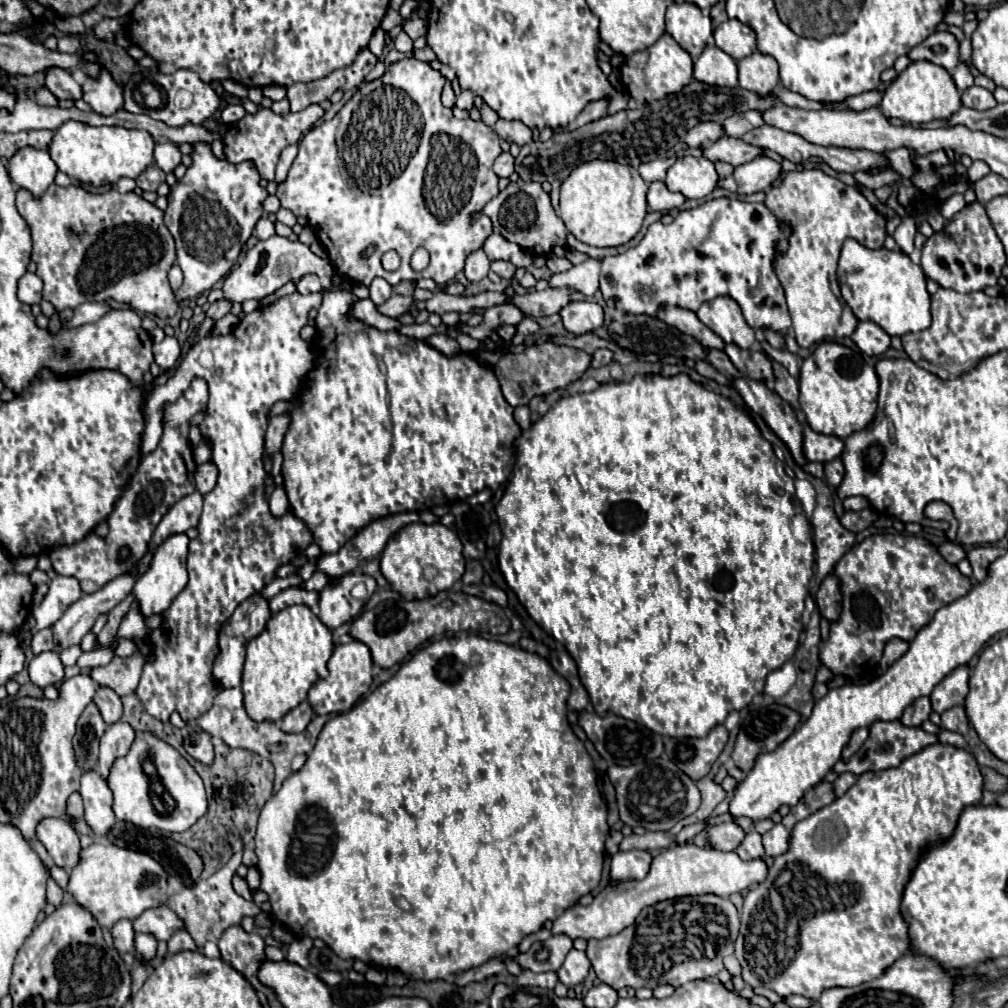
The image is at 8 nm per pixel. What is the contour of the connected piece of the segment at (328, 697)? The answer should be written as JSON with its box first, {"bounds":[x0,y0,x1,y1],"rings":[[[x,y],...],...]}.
{"bounds":[308,640,372,714],"rings":[[[350,640],[346,644],[338,644],[334,648],[334,654],[328,662],[328,678],[322,678],[318,682],[314,682],[314,686],[308,692],[308,702],[312,704],[316,714],[340,714],[340,712],[348,712],[364,694],[367,694],[372,684],[372,654],[370,648],[358,640]]]}

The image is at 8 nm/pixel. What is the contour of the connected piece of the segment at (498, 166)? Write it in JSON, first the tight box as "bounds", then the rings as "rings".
{"bounds":[494,152,514,178],"rings":[[[502,152],[494,162],[494,174],[498,178],[510,178],[512,172],[514,172],[514,158],[510,152]]]}

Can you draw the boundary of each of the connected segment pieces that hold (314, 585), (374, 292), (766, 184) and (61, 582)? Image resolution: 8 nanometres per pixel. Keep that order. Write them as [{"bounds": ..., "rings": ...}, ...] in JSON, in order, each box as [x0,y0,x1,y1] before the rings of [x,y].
[{"bounds":[304,572,330,592],"rings":[[[314,572],[314,574],[312,574],[312,578],[304,582],[304,588],[306,588],[306,590],[322,592],[328,584],[330,584],[330,578],[328,578],[326,574],[322,574],[322,572]]]},{"bounds":[370,278,392,306],"rings":[[[376,278],[372,284],[370,284],[370,300],[380,306],[384,304],[384,300],[388,300],[388,296],[392,296],[392,286],[382,280],[382,278]]]},{"bounds":[718,156,782,194],"rings":[[[762,156],[752,162],[736,166],[734,174],[718,182],[718,186],[728,188],[730,192],[736,194],[754,194],[770,188],[780,176],[782,176],[782,166],[772,158]]]},{"bounds":[32,574,82,632],"rings":[[[58,574],[54,580],[50,580],[48,594],[32,610],[32,616],[36,620],[34,632],[44,630],[44,628],[52,628],[52,624],[64,614],[64,610],[70,604],[74,604],[80,596],[82,596],[82,588],[74,576],[60,576]]]}]

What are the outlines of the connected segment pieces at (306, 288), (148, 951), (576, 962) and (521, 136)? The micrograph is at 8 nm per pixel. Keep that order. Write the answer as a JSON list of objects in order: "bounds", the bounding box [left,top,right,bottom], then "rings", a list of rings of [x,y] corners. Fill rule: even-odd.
[{"bounds":[296,274,322,294],"rings":[[[308,274],[308,276],[304,276],[304,278],[296,284],[296,288],[298,288],[300,294],[306,294],[306,292],[320,292],[320,290],[322,290],[322,282],[320,282],[318,276]]]},{"bounds":[136,934,156,964],"rings":[[[136,934],[136,964],[146,960],[152,964],[152,958],[156,954],[156,938],[150,934]]]},{"bounds":[556,948,590,988],"rings":[[[572,948],[556,974],[558,974],[562,984],[572,988],[572,986],[584,982],[584,978],[588,976],[588,970],[590,970],[590,960],[588,960],[586,952],[580,952],[580,950]]]},{"bounds":[494,120,532,146],"rings":[[[498,120],[494,124],[494,132],[506,140],[508,144],[518,144],[518,146],[524,146],[528,142],[532,142],[532,130],[528,126],[524,126],[522,122],[514,120],[514,122],[508,122],[508,120]]]}]

